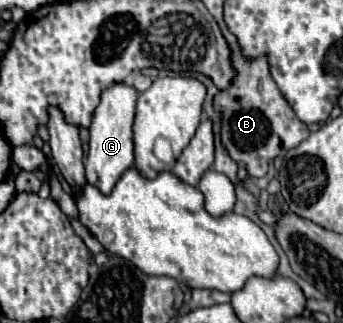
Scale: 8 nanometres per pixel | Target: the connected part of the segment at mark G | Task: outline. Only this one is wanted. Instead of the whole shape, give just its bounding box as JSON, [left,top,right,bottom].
[86,85,138,195]

